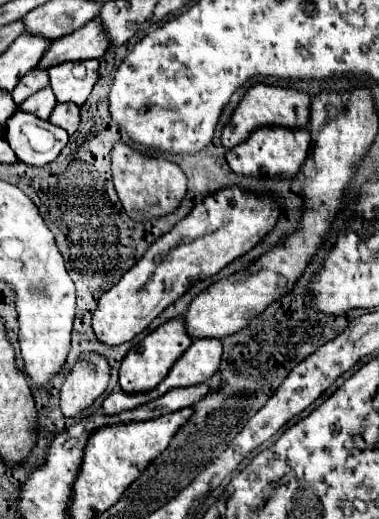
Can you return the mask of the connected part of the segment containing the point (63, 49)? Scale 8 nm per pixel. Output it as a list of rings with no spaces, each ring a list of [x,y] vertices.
[[[92,19],[80,31],[74,31],[66,37],[54,39],[46,53],[42,55],[38,69],[50,69],[64,61],[84,61],[84,59],[98,59],[108,49],[108,35],[98,19]]]

